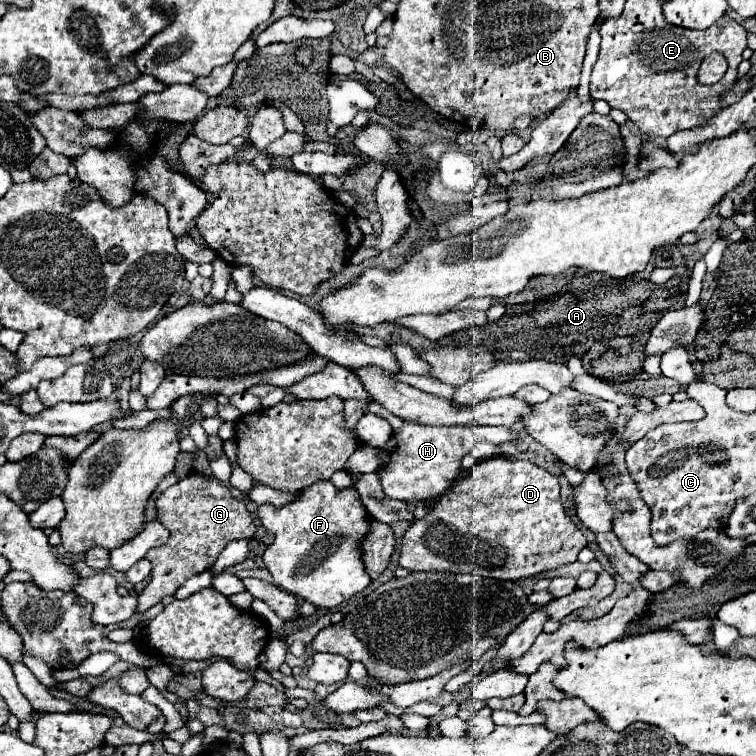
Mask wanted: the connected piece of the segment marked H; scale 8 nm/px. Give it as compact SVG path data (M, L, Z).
M404 421L400 433L392 435L384 449L380 449L378 475L388 497L400 501L426 501L432 497L440 497L454 485L460 475L462 457L470 453L478 441L502 445L518 439L522 439L520 433L504 427L428 427Z

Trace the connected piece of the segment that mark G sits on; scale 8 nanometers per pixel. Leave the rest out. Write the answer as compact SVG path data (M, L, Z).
M190 473L186 479L180 479L178 483L174 483L172 487L168 487L158 497L156 507L158 507L158 519L164 521L164 525L168 525L168 529L170 529L170 539L166 541L166 545L154 547L154 549L150 549L146 553L146 559L150 559L150 563L152 563L152 581L140 593L136 613L146 613L150 607L154 607L156 603L160 603L162 597L174 595L178 591L178 587L188 577L198 575L198 573L210 569L214 565L214 561L218 559L220 551L226 547L226 543L238 541L238 539L246 539L246 537L254 537L254 533L256 533L256 525L254 525L252 515L246 509L244 501L232 497L232 493L228 491L228 487L224 483L220 483L218 479L212 479L212 477Z

